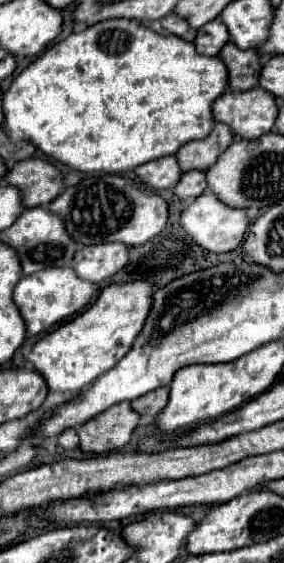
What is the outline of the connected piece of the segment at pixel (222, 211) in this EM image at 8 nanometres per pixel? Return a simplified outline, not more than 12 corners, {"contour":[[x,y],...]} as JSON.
{"contour":[[204,192],[180,224],[208,252],[230,252],[248,218]]}

